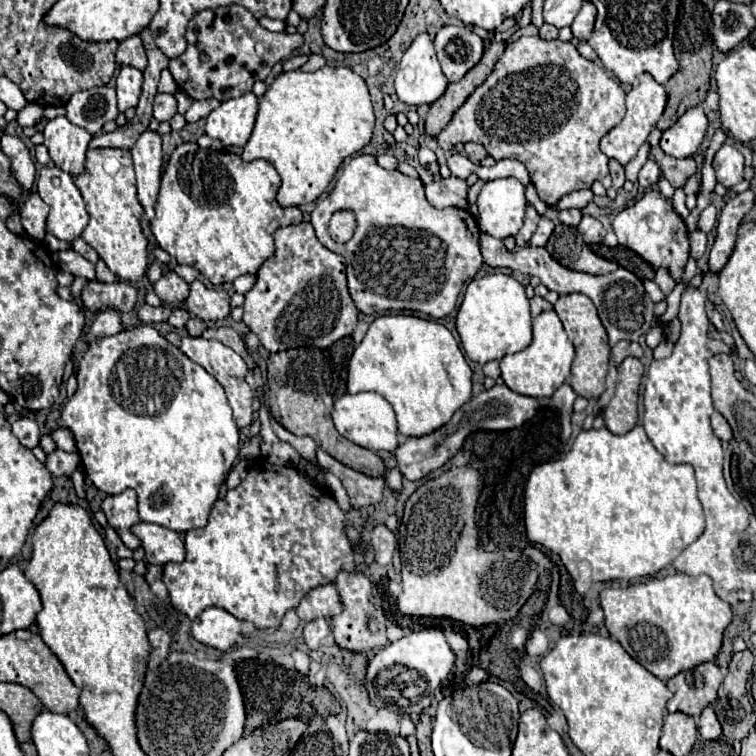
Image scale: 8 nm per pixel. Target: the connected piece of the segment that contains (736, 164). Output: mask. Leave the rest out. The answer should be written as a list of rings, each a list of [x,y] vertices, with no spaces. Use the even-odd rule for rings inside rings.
[[[723,144],[713,160],[713,168],[717,174],[717,182],[721,182],[727,190],[743,180],[743,168],[745,168],[745,158],[743,154],[731,146]]]

